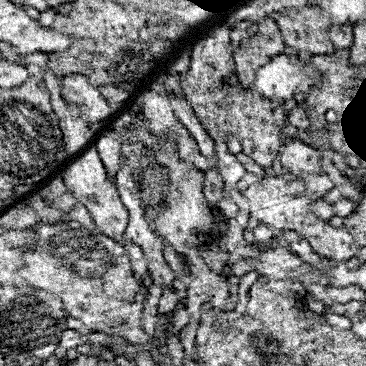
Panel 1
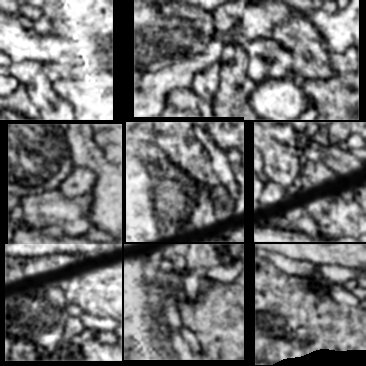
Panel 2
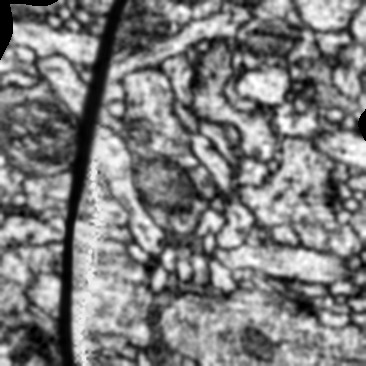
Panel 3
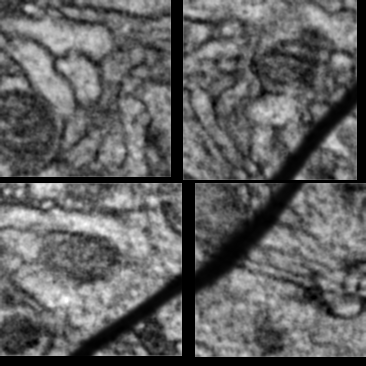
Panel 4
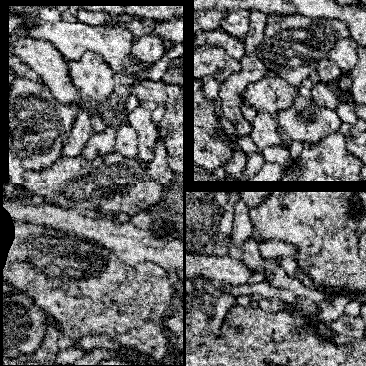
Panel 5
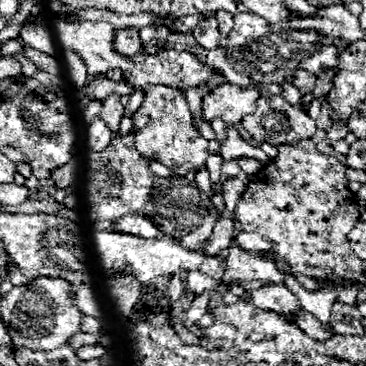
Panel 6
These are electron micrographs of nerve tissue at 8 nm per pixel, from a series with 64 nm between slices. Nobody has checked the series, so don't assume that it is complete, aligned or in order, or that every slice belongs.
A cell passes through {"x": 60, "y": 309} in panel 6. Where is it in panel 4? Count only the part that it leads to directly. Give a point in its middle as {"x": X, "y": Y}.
{"x": 17, "y": 332}

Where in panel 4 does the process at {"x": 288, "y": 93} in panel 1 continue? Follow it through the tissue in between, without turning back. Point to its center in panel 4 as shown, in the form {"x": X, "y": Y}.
{"x": 271, "y": 110}

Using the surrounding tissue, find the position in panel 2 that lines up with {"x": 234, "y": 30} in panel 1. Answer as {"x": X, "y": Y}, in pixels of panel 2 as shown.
{"x": 244, "y": 52}

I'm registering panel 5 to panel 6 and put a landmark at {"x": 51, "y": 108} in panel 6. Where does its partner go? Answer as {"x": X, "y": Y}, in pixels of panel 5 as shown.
{"x": 36, "y": 118}

